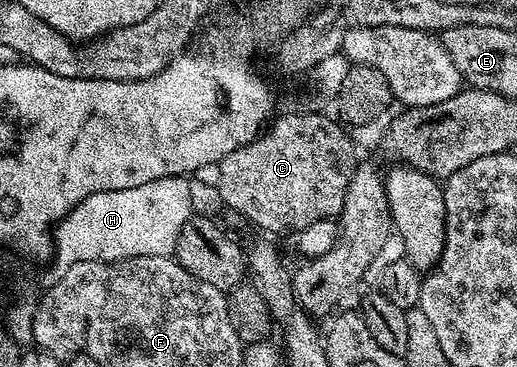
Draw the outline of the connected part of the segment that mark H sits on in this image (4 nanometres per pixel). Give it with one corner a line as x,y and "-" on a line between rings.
169,175
148,181
148,185
136,185
136,189
92,193
53,228
52,263
65,269
80,261
118,263
136,257
173,256
180,229
196,211
190,182
189,178

